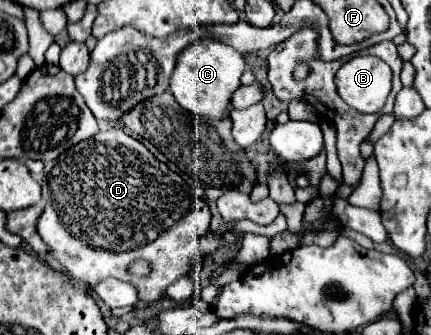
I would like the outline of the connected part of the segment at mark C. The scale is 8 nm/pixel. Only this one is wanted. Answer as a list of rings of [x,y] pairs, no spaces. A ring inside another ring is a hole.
[[[211,37],[197,39],[179,53],[179,61],[171,75],[171,93],[187,111],[201,117],[221,119],[229,109],[231,95],[239,87],[239,77],[243,75],[245,67],[247,65],[243,61],[243,55],[231,45]]]

